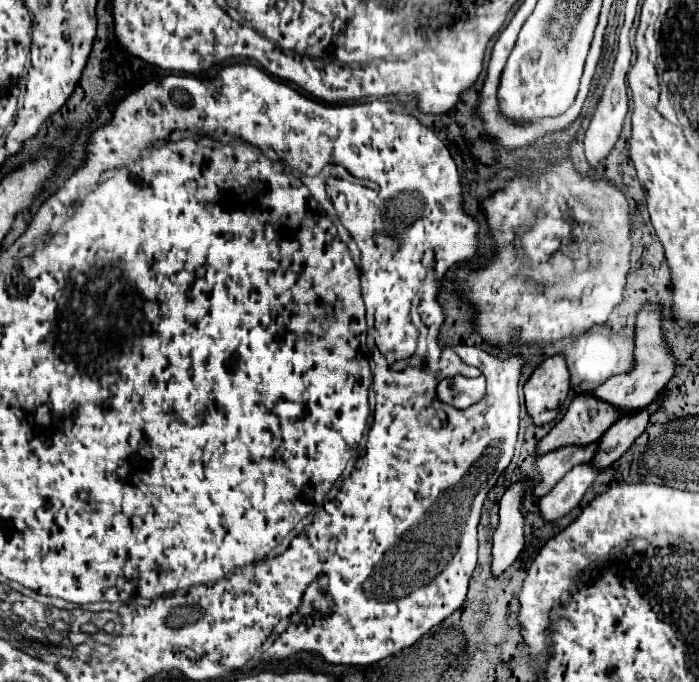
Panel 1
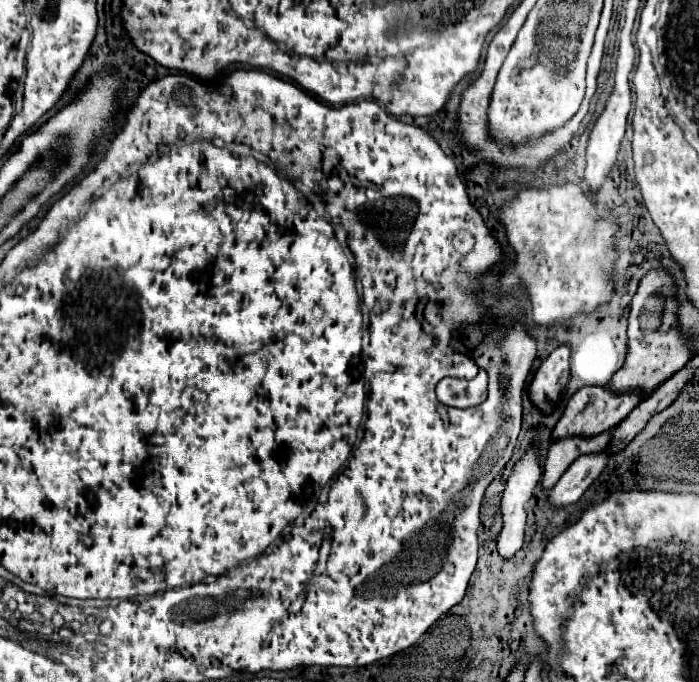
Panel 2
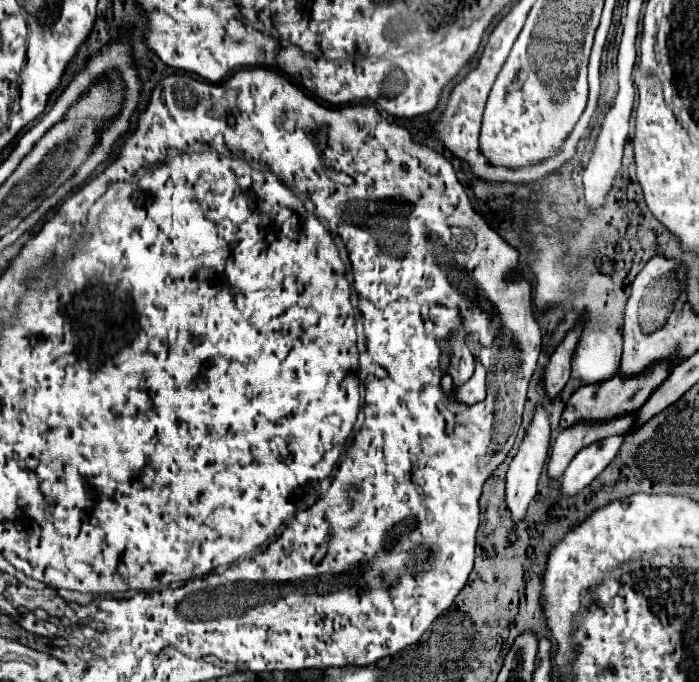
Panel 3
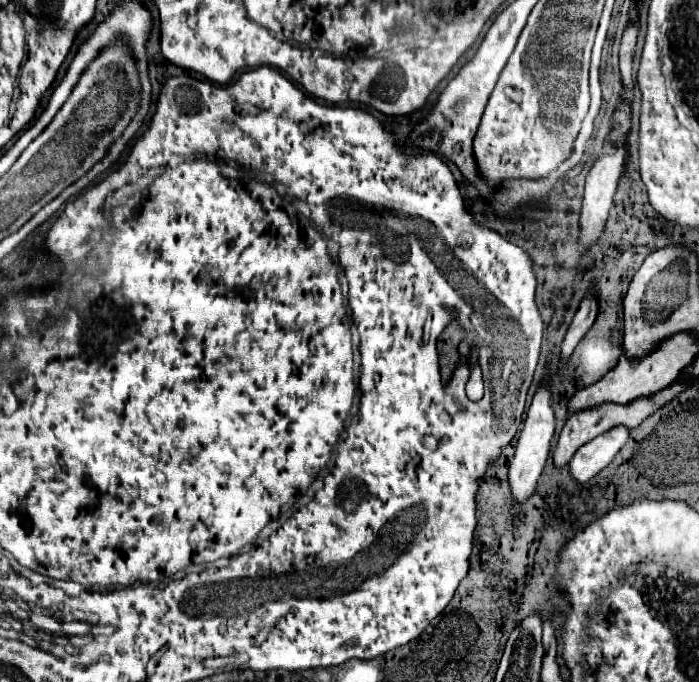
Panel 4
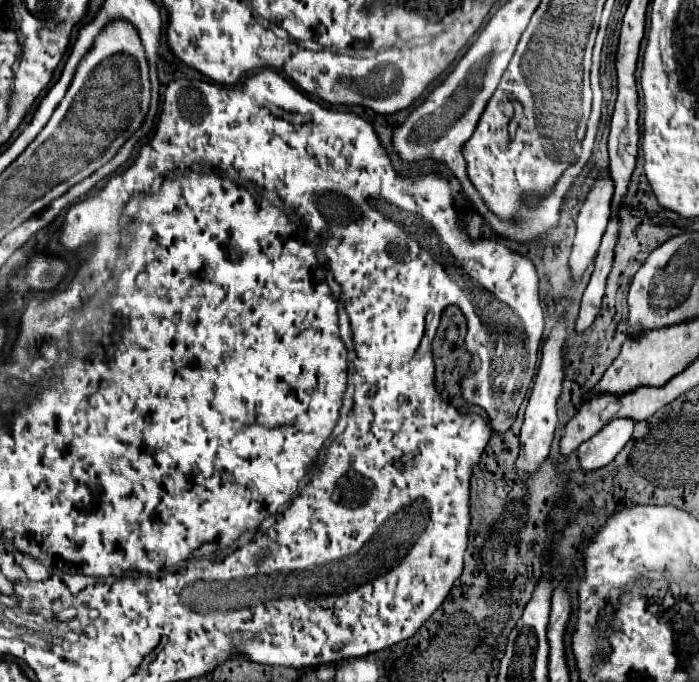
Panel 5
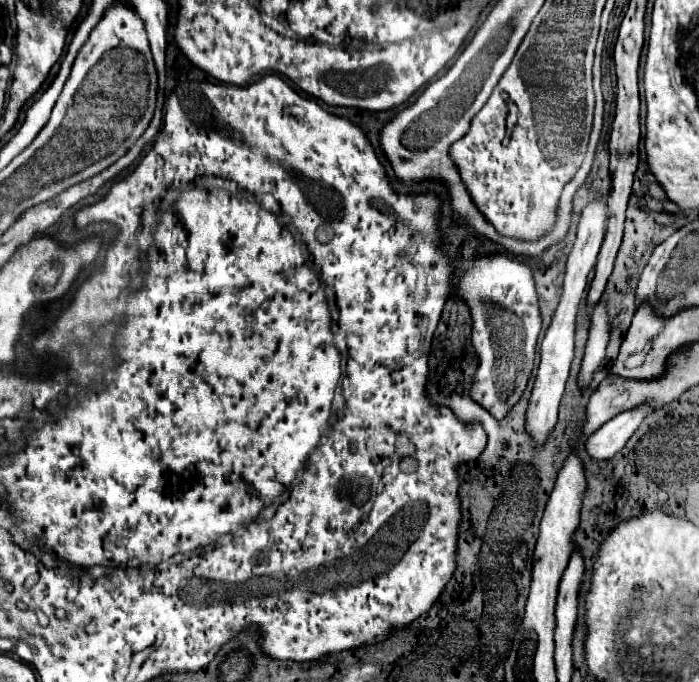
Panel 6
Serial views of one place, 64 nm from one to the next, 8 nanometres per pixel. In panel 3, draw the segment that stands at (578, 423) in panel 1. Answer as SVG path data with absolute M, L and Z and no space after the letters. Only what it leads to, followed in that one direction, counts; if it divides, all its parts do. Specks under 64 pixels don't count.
M658 364L656 368L644 372L644 376L634 376L630 380L622 376L614 376L600 384L582 386L566 402L560 426L570 428L572 424L580 420L610 420L612 416L624 416L624 412L636 412L636 408L640 408L648 400L648 396L666 380L668 374L670 374L670 368L666 364Z

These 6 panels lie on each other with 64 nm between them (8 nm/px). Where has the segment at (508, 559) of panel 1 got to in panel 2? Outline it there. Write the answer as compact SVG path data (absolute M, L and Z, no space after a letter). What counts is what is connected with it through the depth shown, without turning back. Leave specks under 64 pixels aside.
M532 446L514 468L514 474L508 478L506 490L502 494L500 512L502 512L502 530L496 538L498 554L502 558L512 558L524 544L524 524L526 510L524 504L530 500L538 480L540 480L540 464L536 446Z

